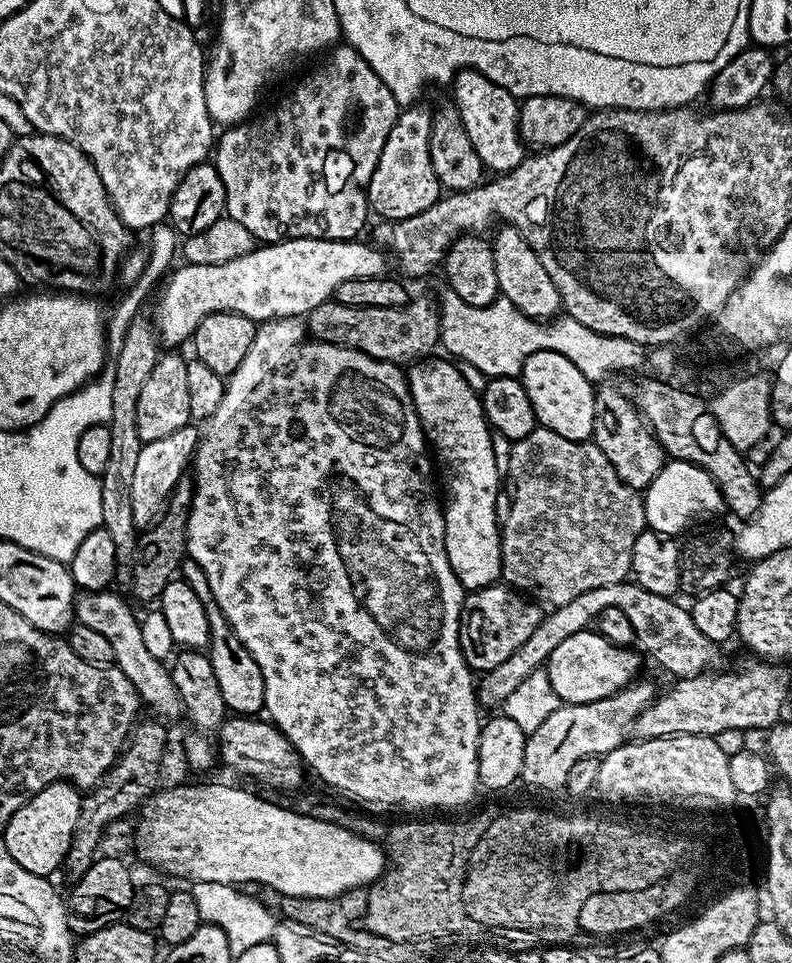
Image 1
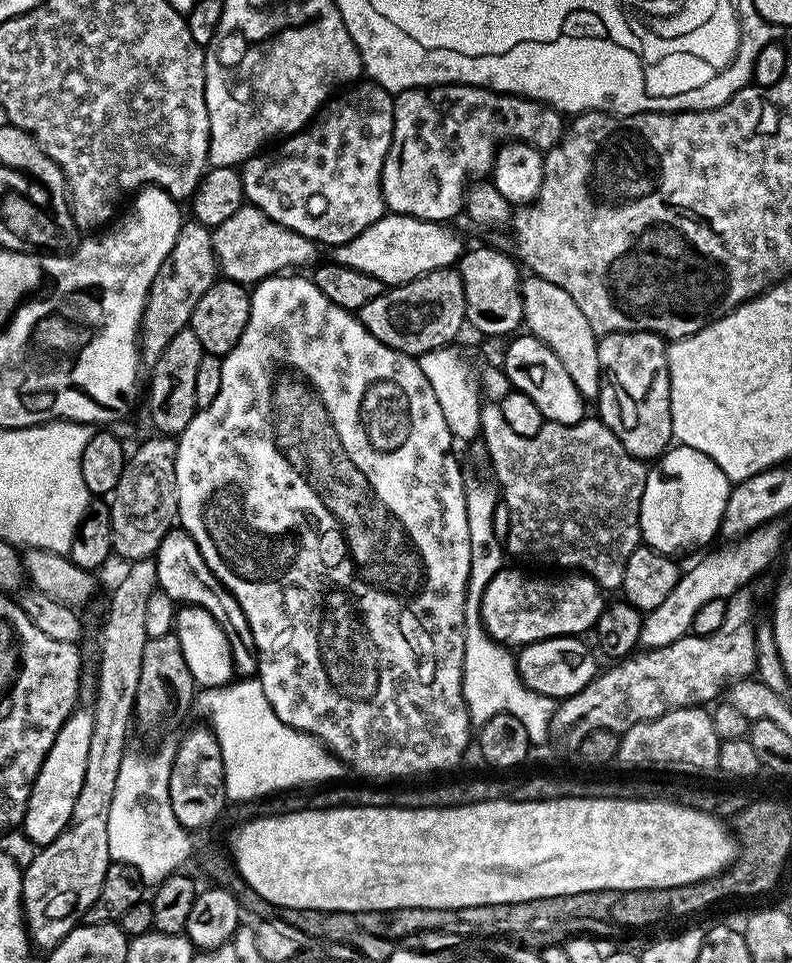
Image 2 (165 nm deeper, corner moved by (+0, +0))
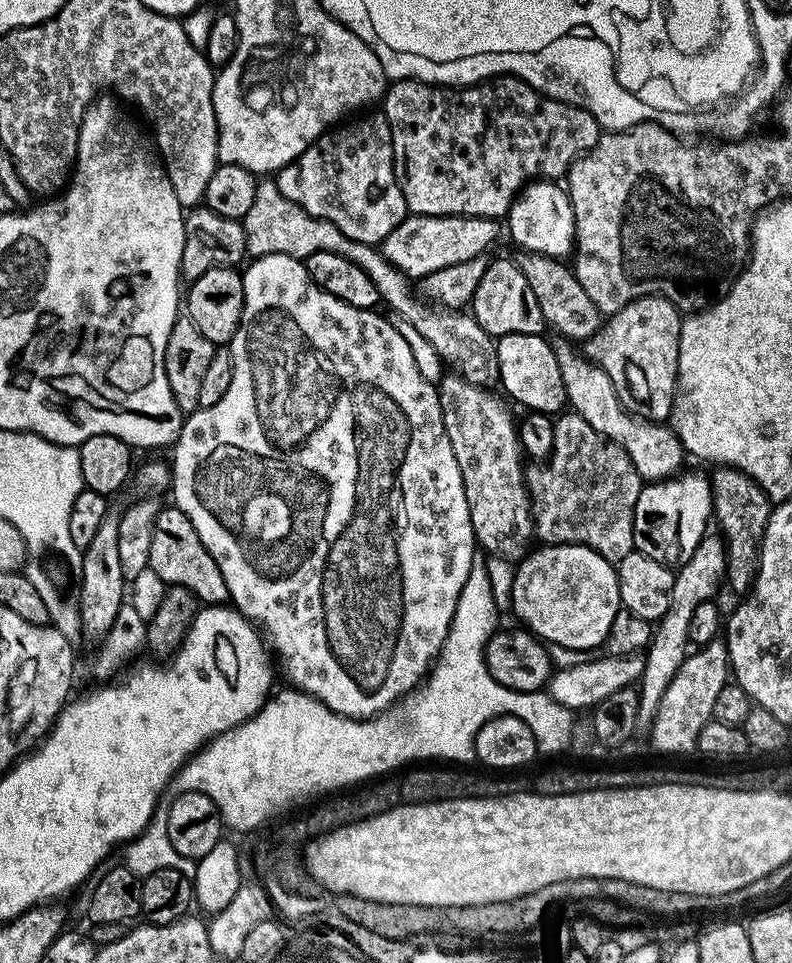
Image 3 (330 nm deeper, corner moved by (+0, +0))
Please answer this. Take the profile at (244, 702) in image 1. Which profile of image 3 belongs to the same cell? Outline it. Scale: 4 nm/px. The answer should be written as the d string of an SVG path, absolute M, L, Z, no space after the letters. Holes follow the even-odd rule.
M175 506L161 507L158 518L154 522L154 539L150 542L150 562L148 567L162 578L165 585L176 585L190 590L204 606L224 606L229 603L226 590L226 578L222 578L222 570L218 570L218 562L202 546L202 538L198 538L198 530L194 530L194 522L182 514Z

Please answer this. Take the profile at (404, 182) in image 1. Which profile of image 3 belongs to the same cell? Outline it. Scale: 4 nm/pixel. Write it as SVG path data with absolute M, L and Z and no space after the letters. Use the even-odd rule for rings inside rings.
M497 76L487 82L471 86L437 86L426 84L423 80L397 80L389 83L382 101L382 115L388 120L392 135L392 165L398 186L402 190L402 198L406 202L409 213L417 216L482 216L485 218L504 218L508 215L508 207L519 196L525 184L534 180L559 181L567 177L568 170L579 156L596 145L602 135L602 129L594 114L585 108L573 104L563 104L560 100L552 100L541 92L533 90L525 80L517 76Z

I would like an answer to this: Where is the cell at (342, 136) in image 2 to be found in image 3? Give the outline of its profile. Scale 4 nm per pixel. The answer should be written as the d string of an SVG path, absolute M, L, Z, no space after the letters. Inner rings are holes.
M382 114L348 123L325 132L297 160L275 173L274 179L278 190L282 190L294 206L302 206L306 214L334 222L334 226L338 226L346 238L354 238L354 242L380 246L390 230L409 215L392 165L390 126Z

